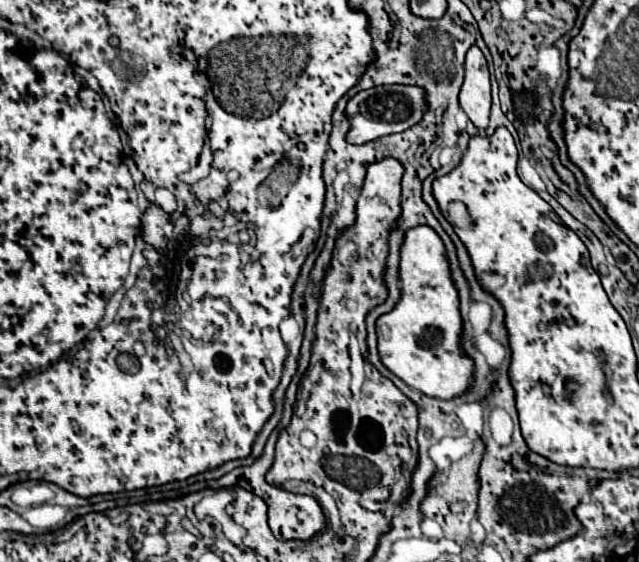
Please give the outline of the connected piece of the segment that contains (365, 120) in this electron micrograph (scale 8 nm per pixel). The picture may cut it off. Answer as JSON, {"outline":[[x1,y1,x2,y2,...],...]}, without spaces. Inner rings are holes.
{"outline":[[388,84,388,86,376,86,358,92,354,98,350,98,346,106,346,116,352,124,346,140,350,144,366,144,376,138,394,134,394,132,404,132,412,126,416,126,424,112,428,110,426,102,426,90,420,86,404,86,404,84]]}

